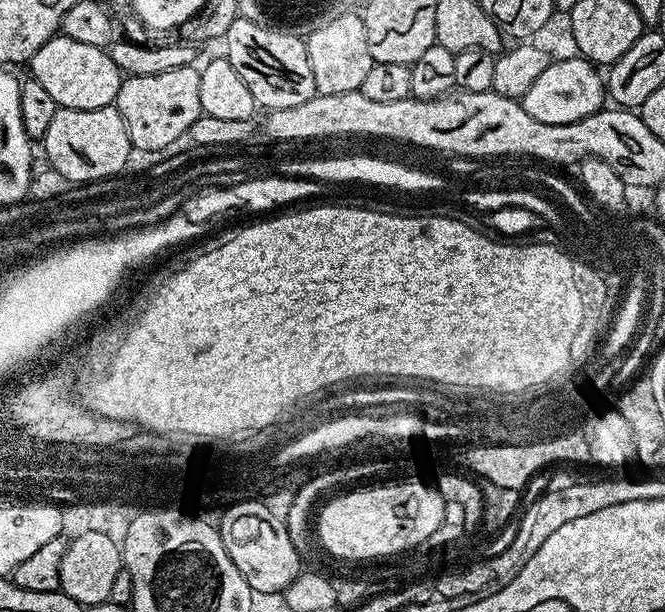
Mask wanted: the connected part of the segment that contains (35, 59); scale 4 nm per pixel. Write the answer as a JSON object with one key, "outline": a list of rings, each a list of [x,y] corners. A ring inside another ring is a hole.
{"outline":[[[57,34],[47,40],[32,55],[30,67],[32,67],[31,79],[37,80],[50,93],[50,98],[54,98],[54,102],[59,107],[76,108],[78,111],[90,111],[111,105],[116,99],[122,79],[122,73],[114,62],[111,51],[98,46],[86,46],[86,42],[74,42],[74,38],[63,34]]]}

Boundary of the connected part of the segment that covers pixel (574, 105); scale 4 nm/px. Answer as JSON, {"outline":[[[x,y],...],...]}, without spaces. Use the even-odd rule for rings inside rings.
{"outline":[[[576,54],[569,60],[553,59],[548,68],[542,70],[542,75],[534,78],[534,86],[530,86],[522,98],[526,114],[538,118],[538,122],[569,124],[599,112],[606,104],[606,80],[598,73],[595,64]]]}

